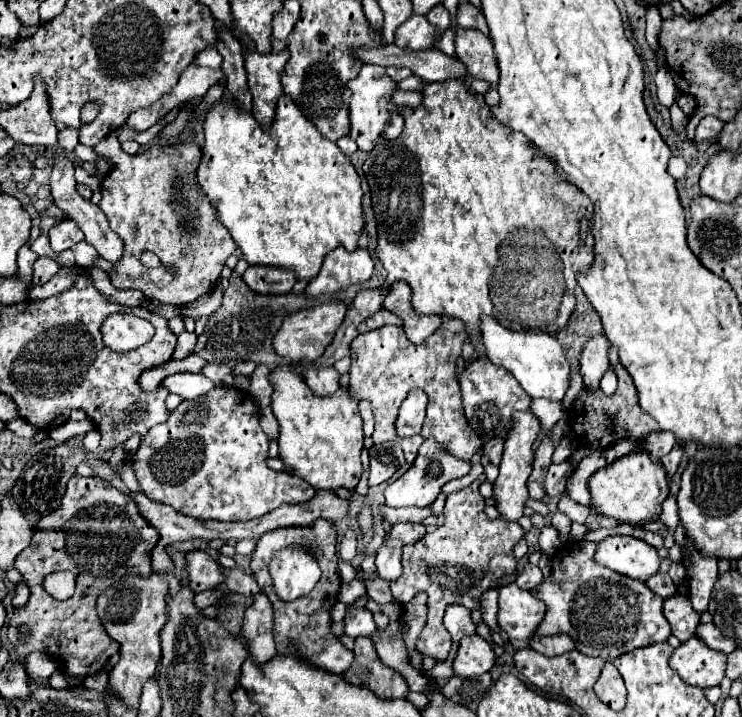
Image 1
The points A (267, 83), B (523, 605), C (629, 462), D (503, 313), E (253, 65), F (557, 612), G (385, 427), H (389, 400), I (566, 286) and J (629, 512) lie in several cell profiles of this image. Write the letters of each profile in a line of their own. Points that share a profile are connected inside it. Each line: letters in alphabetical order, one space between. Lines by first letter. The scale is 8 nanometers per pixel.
A E
B
C J
D I
F
G H

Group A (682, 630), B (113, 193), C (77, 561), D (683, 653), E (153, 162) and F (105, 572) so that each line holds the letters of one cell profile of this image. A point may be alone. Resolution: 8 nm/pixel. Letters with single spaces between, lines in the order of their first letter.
A
B E
C F
D

